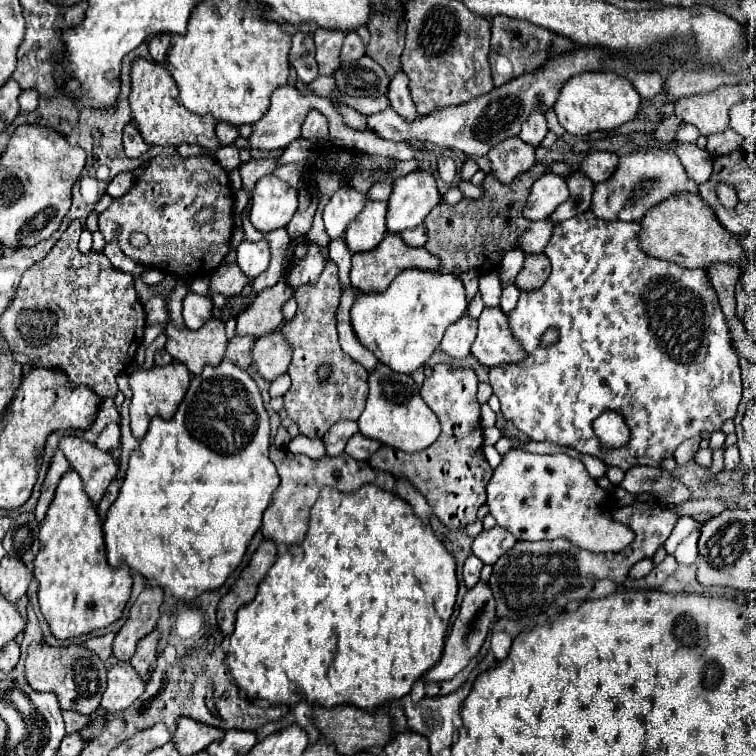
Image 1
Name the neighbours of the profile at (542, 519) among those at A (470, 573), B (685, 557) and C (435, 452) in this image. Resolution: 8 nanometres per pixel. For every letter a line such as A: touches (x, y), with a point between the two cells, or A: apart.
A: apart
B: apart
C: touches (485, 486)

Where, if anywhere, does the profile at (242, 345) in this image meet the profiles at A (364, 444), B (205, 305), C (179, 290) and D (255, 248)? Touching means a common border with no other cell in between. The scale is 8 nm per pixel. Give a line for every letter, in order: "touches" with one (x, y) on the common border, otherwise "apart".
A: apart
B: apart
C: touches (225, 350)
D: apart

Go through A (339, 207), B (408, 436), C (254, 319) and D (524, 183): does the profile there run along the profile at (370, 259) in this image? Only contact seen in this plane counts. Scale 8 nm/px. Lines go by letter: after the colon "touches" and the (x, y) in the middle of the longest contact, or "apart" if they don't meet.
A: apart
B: apart
C: apart
D: touches (433, 255)

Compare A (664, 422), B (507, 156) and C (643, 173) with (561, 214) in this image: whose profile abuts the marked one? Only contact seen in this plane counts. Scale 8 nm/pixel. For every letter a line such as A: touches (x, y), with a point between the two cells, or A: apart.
A: touches (572, 217)
B: apart
C: touches (591, 196)

